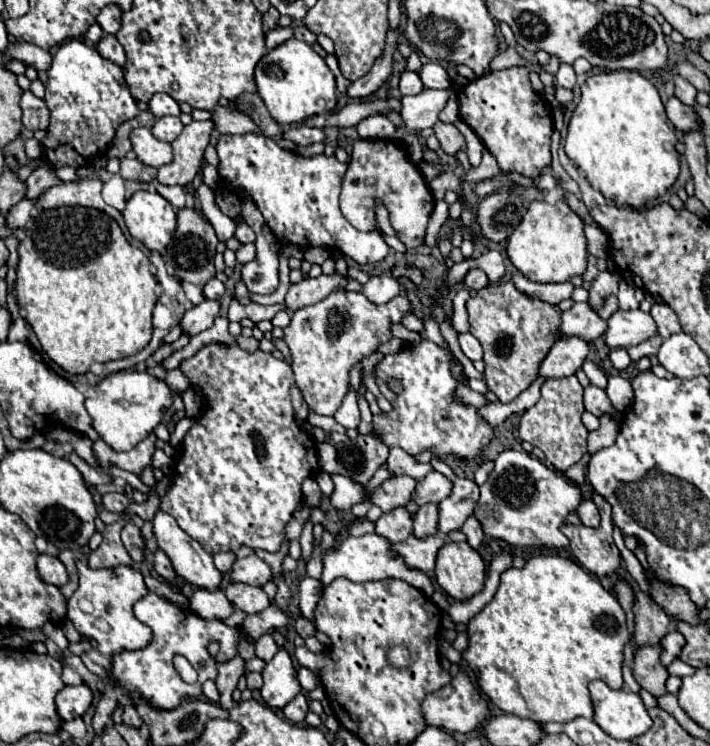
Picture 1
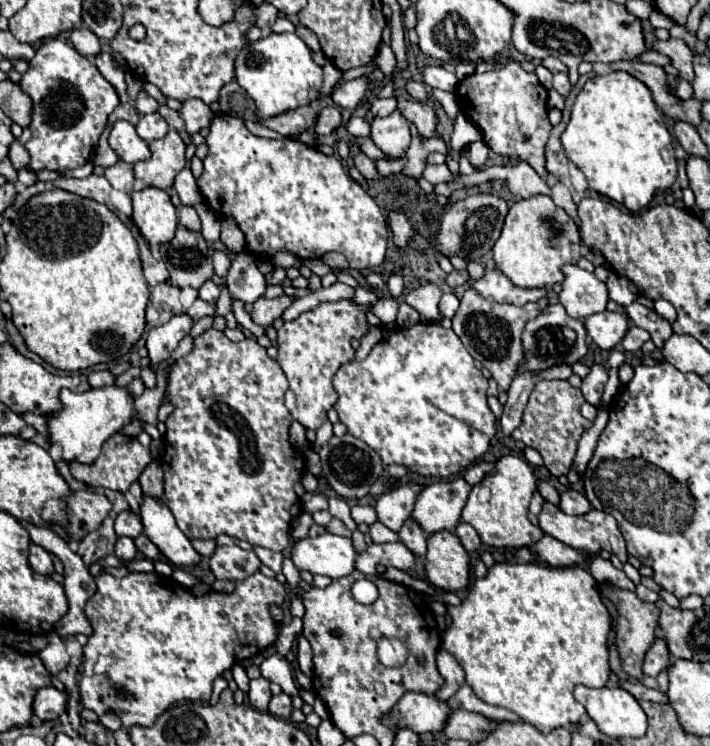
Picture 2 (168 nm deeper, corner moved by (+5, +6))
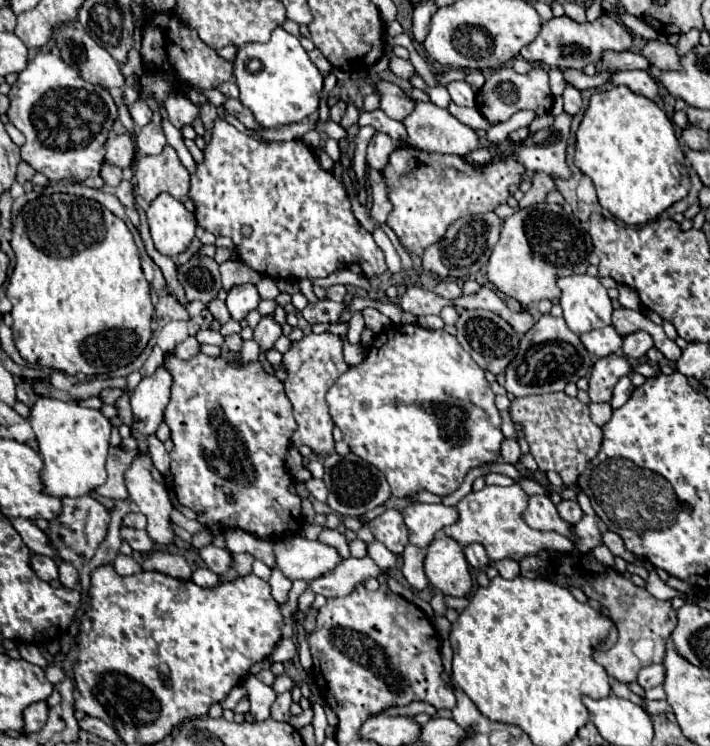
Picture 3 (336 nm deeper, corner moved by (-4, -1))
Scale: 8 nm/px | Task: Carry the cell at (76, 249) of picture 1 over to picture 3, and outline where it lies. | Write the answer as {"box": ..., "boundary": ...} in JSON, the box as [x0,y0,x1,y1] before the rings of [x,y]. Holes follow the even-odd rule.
{"box":[6,193,154,375],"boundary":[[[54,193],[54,195],[40,195],[38,199],[26,203],[18,217],[14,219],[12,225],[12,239],[10,245],[16,255],[16,265],[10,277],[10,283],[6,287],[6,297],[12,303],[12,337],[14,345],[20,353],[20,357],[32,365],[40,367],[50,367],[56,371],[62,371],[66,375],[102,375],[102,373],[112,373],[128,363],[132,363],[146,347],[148,339],[152,337],[152,315],[154,315],[154,305],[150,303],[150,283],[146,281],[142,267],[140,267],[140,255],[136,249],[136,243],[132,239],[130,229],[122,219],[112,215],[108,209],[104,209],[100,203],[92,199],[82,199],[76,195],[66,195],[66,193]]]}

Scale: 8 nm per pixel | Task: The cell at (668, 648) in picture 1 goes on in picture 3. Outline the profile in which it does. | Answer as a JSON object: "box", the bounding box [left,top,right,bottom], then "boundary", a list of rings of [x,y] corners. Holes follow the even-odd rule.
{"box":[638,663,664,689],"boundary":[[[654,663],[654,665],[648,665],[644,667],[640,673],[638,673],[638,685],[642,689],[650,689],[650,687],[656,687],[656,685],[662,685],[664,683],[664,665],[662,663]]]}

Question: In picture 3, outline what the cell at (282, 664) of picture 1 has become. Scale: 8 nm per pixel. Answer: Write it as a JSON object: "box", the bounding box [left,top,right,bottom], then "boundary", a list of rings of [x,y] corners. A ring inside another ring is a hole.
{"box":[244,675,276,721],"boundary":[[[250,675],[244,683],[244,687],[248,689],[248,697],[250,697],[250,715],[256,721],[264,721],[270,717],[270,705],[276,699],[276,693],[272,687],[264,685],[262,681],[258,681],[254,675]]]}

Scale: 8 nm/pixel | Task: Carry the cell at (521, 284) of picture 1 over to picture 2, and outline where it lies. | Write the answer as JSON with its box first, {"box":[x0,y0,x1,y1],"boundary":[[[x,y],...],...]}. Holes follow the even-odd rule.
{"box":[473,268,547,306],"boundary":[[[485,268],[485,274],[473,284],[473,288],[487,300],[509,302],[515,306],[523,306],[527,302],[537,302],[547,294],[545,288],[523,290],[523,288],[515,286],[505,274],[499,274],[497,268]]]}

